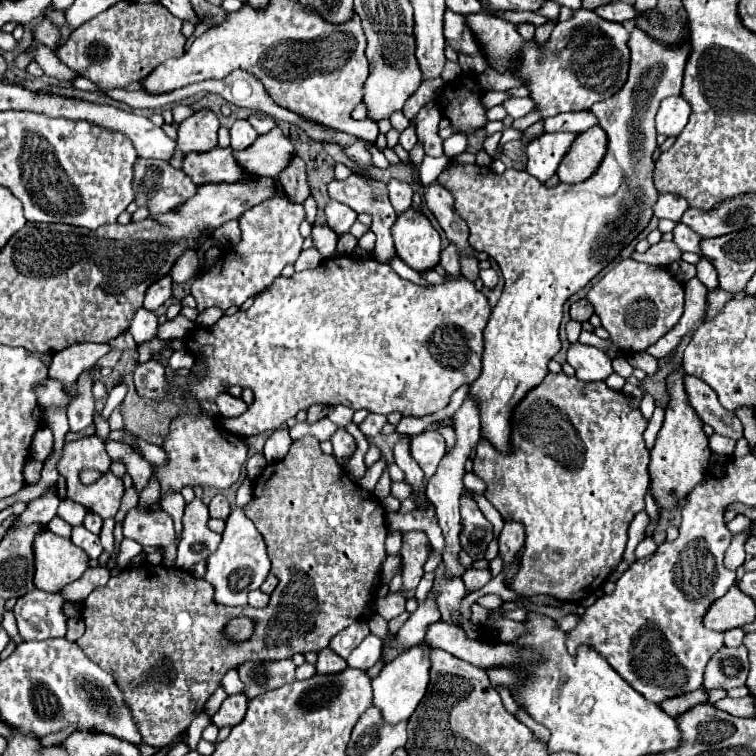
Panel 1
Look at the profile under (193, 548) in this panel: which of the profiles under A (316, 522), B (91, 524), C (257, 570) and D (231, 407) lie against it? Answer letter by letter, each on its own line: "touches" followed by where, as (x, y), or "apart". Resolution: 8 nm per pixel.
A: touches (182, 569)
B: apart
C: touches (216, 547)
D: apart

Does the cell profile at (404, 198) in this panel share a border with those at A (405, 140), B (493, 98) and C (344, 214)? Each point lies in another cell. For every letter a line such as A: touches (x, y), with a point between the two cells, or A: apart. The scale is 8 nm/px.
A: apart
B: apart
C: apart

